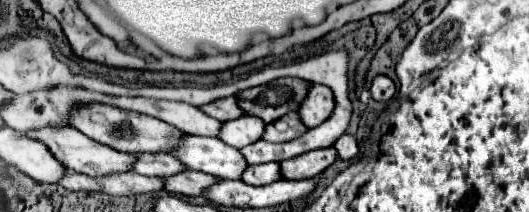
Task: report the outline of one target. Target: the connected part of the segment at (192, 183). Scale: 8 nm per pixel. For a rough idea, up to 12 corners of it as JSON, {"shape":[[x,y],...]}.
{"shape":[[186,170],[164,178],[166,190],[182,196],[204,196],[214,184],[210,174]]}

